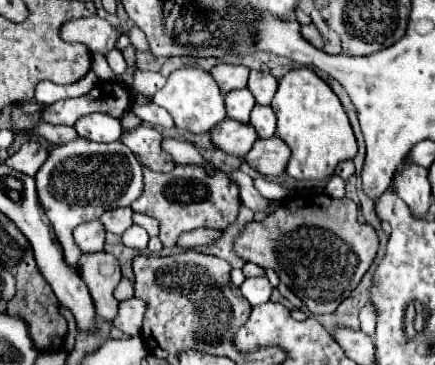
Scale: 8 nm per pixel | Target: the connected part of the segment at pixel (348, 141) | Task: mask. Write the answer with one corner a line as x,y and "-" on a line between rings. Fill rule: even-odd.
299,67
285,73
271,107
277,117
277,135
293,151
287,165
287,175
293,179
327,179
335,173
339,161
355,157
357,141
347,113
331,87
313,69

